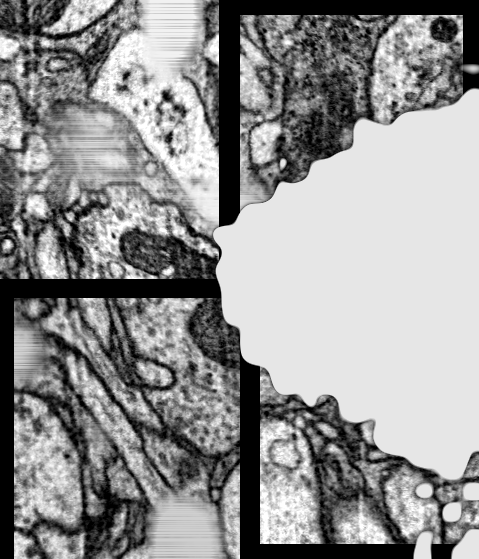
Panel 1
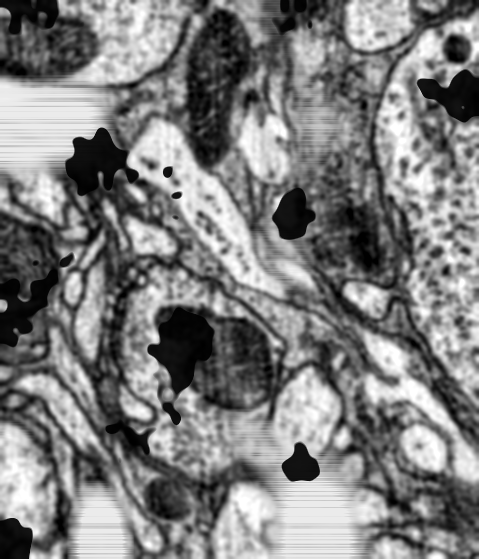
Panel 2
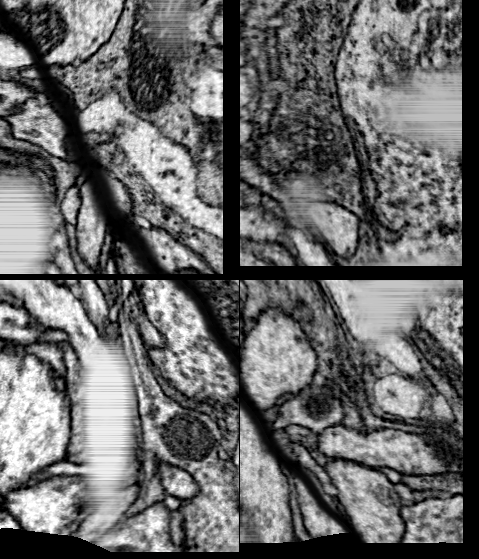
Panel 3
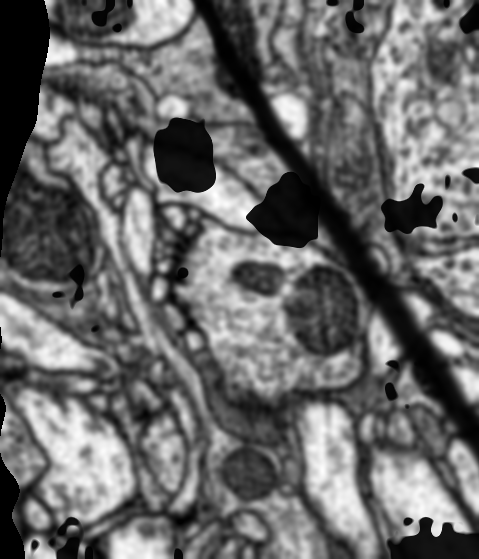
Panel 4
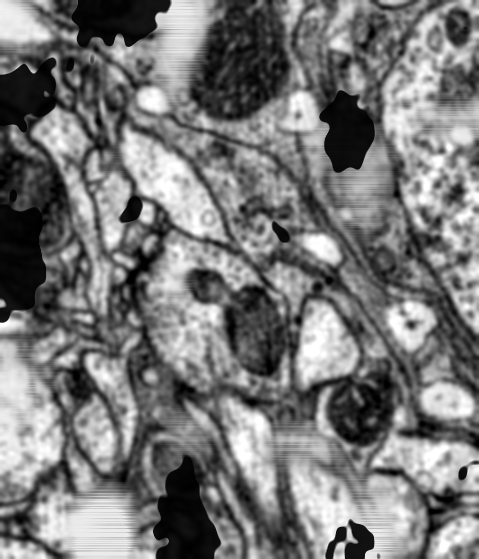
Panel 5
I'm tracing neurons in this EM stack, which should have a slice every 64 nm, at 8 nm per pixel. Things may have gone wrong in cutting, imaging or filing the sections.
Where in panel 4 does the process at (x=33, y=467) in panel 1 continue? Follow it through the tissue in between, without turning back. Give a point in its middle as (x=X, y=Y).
(x=91, y=476)

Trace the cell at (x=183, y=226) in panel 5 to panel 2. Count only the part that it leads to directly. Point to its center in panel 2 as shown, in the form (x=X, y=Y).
(x=148, y=239)

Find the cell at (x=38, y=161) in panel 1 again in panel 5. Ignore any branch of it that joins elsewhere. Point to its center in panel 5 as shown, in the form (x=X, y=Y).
(x=94, y=169)

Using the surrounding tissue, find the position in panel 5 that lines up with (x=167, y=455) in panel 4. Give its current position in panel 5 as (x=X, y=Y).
(x=99, y=439)

